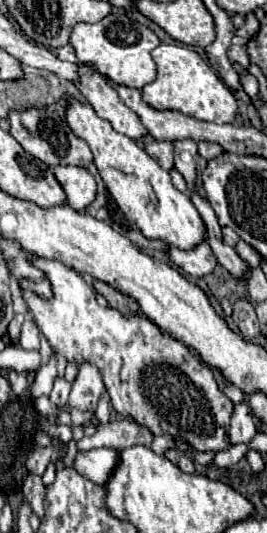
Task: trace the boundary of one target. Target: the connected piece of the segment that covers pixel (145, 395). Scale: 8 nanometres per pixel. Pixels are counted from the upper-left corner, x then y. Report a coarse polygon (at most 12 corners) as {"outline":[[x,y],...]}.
{"outline":[[61,262],[23,292],[67,362],[153,436],[229,448],[233,402],[145,314],[101,308]]}

